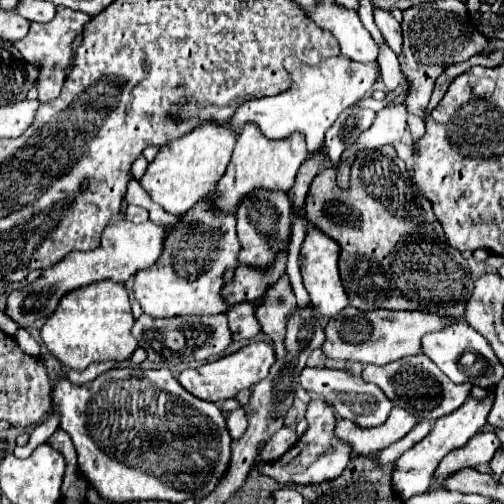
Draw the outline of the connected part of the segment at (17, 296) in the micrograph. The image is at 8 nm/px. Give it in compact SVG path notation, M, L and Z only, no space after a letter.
M120 219L104 229L104 237L98 249L84 251L84 253L70 253L64 261L48 267L34 283L28 283L24 289L16 289L6 299L4 315L8 315L18 327L30 327L38 319L46 319L54 313L62 295L72 289L90 285L102 279L126 281L140 269L152 267L164 247L164 227L154 225L152 221L146 223L132 223L128 219Z

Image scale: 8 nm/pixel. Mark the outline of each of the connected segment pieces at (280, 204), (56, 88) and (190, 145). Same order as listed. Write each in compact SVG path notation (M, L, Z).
M256 189L252 197L244 197L240 201L240 209L236 211L238 217L238 237L242 243L242 253L240 253L240 263L242 265L254 265L254 267L266 267L272 265L274 257L278 251L286 249L288 243L288 229L290 229L290 201L288 193L268 193L266 189Z
M58 9L56 17L48 23L32 23L30 31L24 39L16 41L16 49L22 53L22 57L28 63L38 65L38 77L36 77L36 89L38 89L38 101L46 103L52 101L60 95L60 89L66 81L66 67L72 61L74 47L72 41L82 33L84 25L90 21L88 15L78 13L78 11L68 11L68 9Z
M206 123L192 129L192 133L186 133L184 137L174 139L160 149L160 153L140 179L140 185L150 193L152 201L162 205L168 213L186 213L196 201L216 189L230 161L236 135L238 133L230 129L228 123Z

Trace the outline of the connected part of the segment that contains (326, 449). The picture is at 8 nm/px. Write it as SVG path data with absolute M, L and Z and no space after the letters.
M312 399L308 403L306 409L306 421L308 421L308 429L306 433L296 441L296 445L284 453L284 457L270 461L270 463L260 463L256 465L256 469L272 479L276 479L278 483L322 483L322 481L332 481L336 477L340 477L340 473L346 469L352 449L348 449L348 445L340 445L340 441L336 441L336 417L334 417L334 409L332 405L328 405L322 399Z

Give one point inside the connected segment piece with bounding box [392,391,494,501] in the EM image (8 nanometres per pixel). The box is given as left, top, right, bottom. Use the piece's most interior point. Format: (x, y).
(413, 473)

